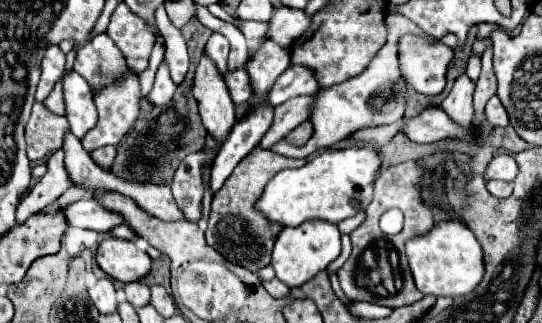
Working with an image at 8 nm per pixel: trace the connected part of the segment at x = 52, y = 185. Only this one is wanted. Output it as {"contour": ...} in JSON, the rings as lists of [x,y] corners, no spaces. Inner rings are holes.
{"contour":[[[58,149],[50,155],[46,161],[46,175],[28,191],[28,195],[20,201],[16,211],[16,221],[26,221],[32,213],[42,211],[44,207],[52,205],[68,187],[72,187],[72,181],[68,181],[68,171],[64,169],[64,151]]]}

